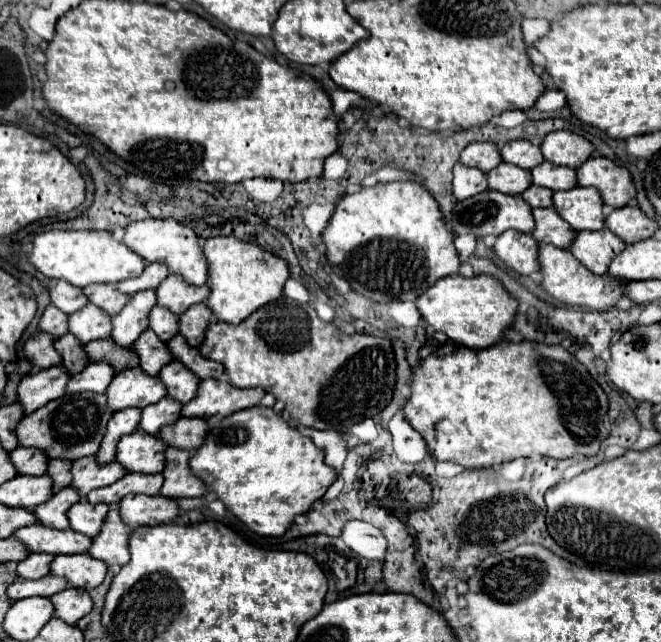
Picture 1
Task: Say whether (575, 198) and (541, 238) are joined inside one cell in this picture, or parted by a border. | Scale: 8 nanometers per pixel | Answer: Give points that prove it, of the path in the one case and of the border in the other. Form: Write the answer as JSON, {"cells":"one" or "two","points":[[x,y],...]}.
{"cells":"two","points":[[553,207],[556,210],[557,216],[560,216],[561,220],[563,220],[565,224],[568,224],[569,228],[572,228],[573,232],[575,232]]}

